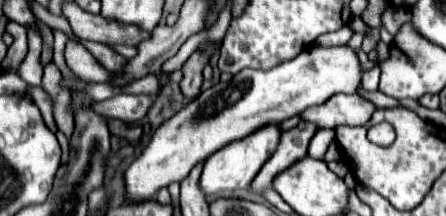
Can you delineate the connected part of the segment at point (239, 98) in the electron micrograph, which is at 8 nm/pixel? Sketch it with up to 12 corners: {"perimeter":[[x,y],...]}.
{"perimeter":[[313,45],[219,81],[155,129],[125,171],[155,199],[227,143],[335,93],[349,45]]}

